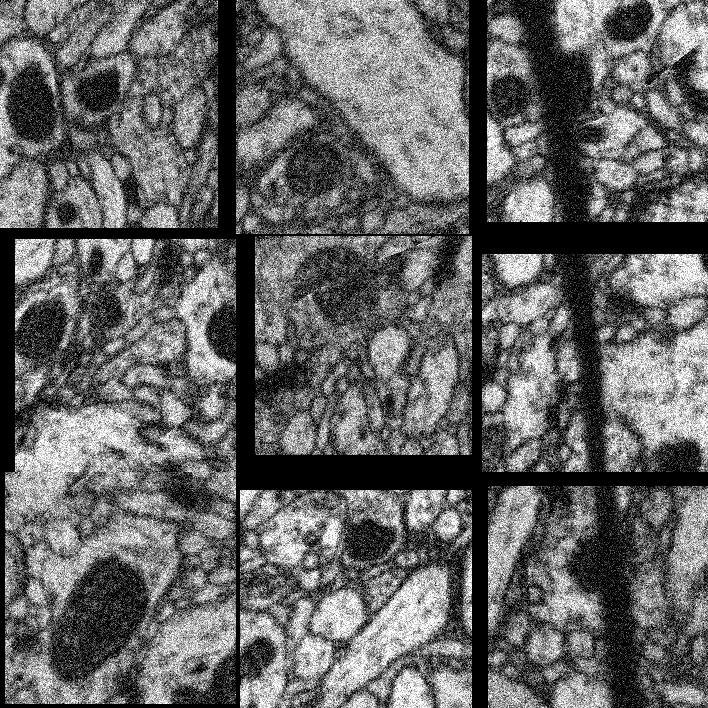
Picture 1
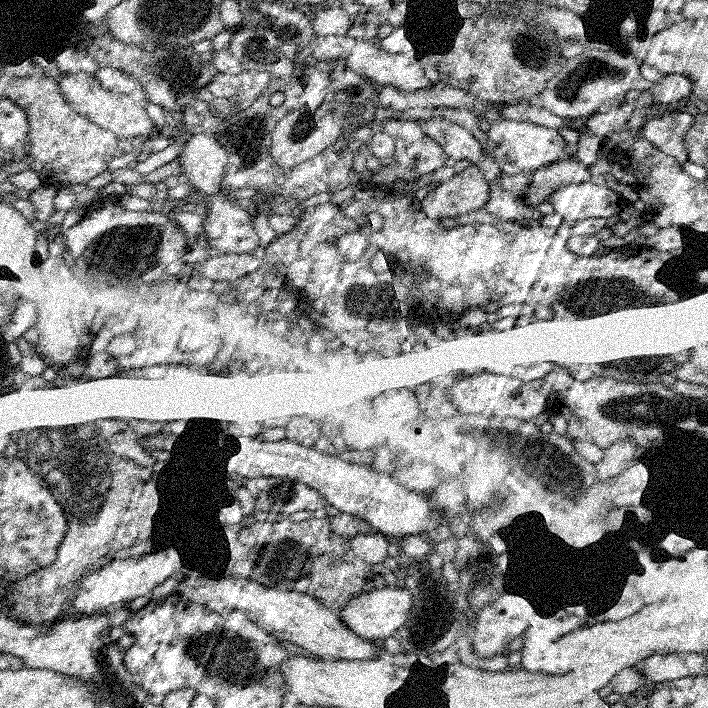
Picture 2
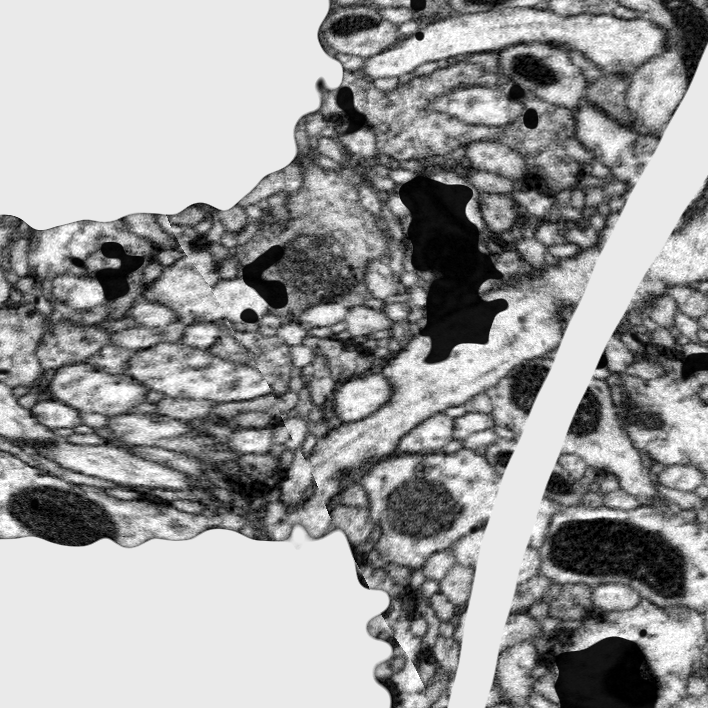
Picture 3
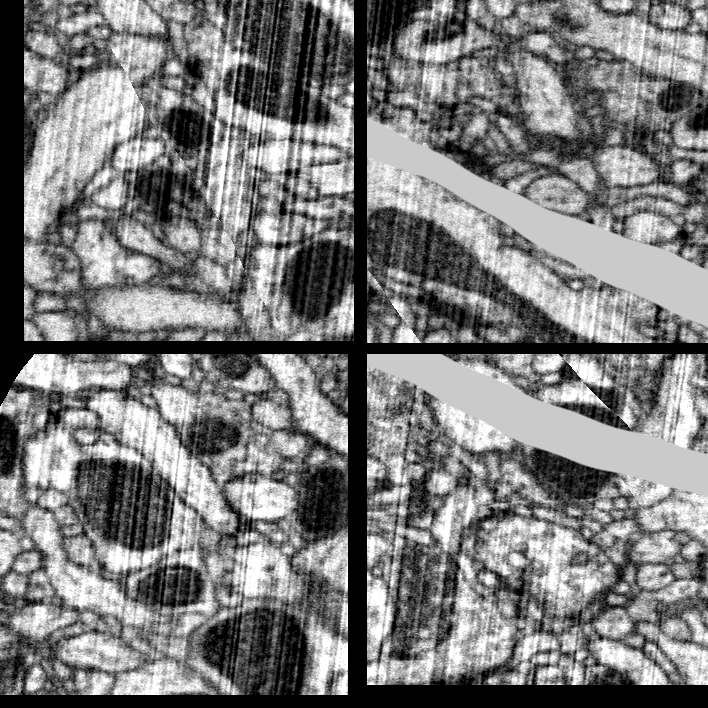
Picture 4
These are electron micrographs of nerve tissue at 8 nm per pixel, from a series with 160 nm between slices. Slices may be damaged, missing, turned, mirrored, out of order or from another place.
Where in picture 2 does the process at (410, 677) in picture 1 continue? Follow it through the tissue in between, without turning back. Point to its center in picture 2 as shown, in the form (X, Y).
(119, 581)

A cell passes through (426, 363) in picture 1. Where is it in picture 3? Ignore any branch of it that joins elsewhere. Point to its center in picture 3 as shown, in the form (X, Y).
(188, 373)

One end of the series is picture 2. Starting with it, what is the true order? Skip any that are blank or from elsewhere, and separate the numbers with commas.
2, 4, 3, 1

